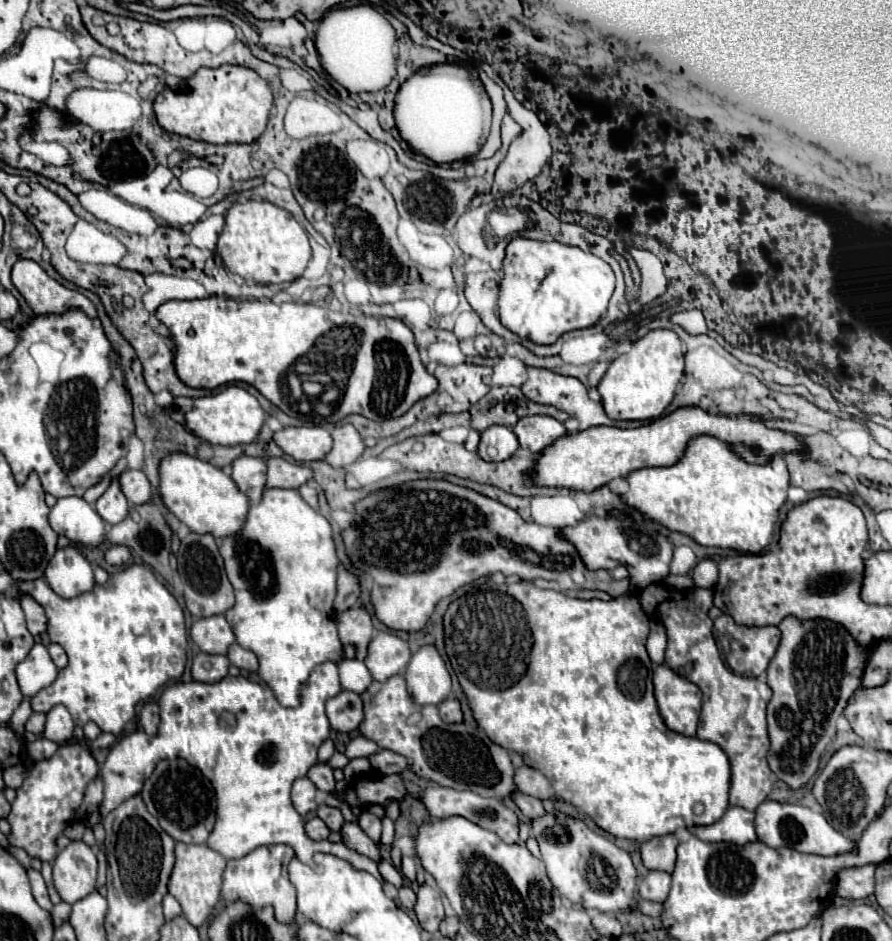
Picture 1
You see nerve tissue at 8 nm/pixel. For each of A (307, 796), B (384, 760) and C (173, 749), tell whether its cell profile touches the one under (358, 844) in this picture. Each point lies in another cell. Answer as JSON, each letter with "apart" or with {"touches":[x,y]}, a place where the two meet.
{"A":"apart","B":"apart","C":{"touches":[358,852]}}

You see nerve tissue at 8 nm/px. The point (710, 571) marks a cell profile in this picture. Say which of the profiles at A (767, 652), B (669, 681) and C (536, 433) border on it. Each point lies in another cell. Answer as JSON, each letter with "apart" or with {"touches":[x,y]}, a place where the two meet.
{"A":"apart","B":"apart","C":"apart"}

